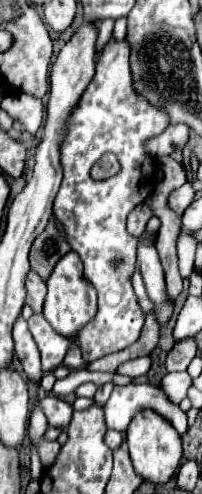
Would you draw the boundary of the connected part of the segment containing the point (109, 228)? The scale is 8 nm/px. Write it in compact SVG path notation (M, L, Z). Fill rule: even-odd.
M109 40L97 60L95 78L69 118L67 138L61 148L63 182L53 204L53 212L57 220L63 222L71 248L83 260L85 278L91 280L99 294L99 310L95 318L71 338L57 334L41 314L31 314L29 332L39 346L43 372L51 372L61 366L71 344L77 344L83 352L83 360L91 362L105 354L119 352L139 338L143 328L143 310L137 304L131 286L137 238L125 230L125 218L155 188L155 178L151 178L155 158L147 154L143 142L155 134L161 134L167 126L169 120L163 110L151 106L145 98L135 94L131 86L127 42ZM105 152L113 152L119 158L121 172L113 178L97 182L89 176L89 170Z

